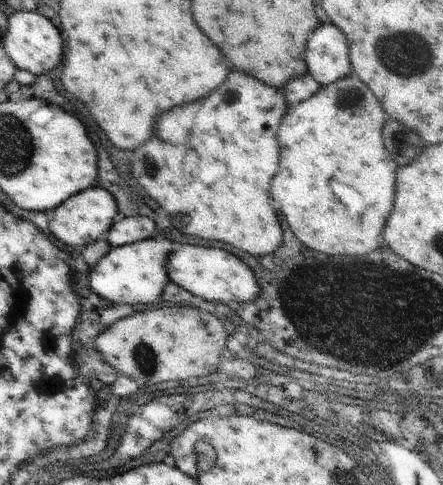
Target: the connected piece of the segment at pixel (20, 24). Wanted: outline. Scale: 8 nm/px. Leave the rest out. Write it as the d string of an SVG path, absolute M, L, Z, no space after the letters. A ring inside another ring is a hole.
M17 12L8 17L8 30L4 35L4 48L8 58L16 68L32 72L35 76L42 76L50 72L62 60L62 38L56 26L38 12Z

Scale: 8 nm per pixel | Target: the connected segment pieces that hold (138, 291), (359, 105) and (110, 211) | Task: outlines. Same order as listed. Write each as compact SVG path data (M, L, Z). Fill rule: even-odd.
M168 236L162 240L155 237L110 249L90 271L88 282L92 292L114 304L156 304L170 278L166 274L166 262L179 244Z
M356 74L338 78L338 80L328 85L320 85L320 90L317 90L312 98L302 100L300 104L287 108L287 112L283 116L277 130L278 146L281 146L279 150L279 166L278 174L275 174L275 177L272 179L270 196L272 198L272 206L274 206L274 200L276 200L276 204L280 204L280 212L284 212L286 222L290 224L292 232L296 234L296 238L304 246L308 246L312 250L318 250L322 254L328 254L328 256L336 256L336 254L338 256L364 256L364 254L370 254L370 252L380 248L380 236L382 236L386 220L388 220L392 212L394 194L396 194L394 172L399 167L396 166L396 162L392 160L392 155L388 154L388 150L384 148L384 142L382 142L382 126L386 122L386 116L387 114L384 114L382 104L378 102L378 98L374 96L372 90Z
M95 184L93 187L71 196L50 214L50 232L58 240L76 248L85 248L106 236L115 223L114 217L118 214L118 206L114 196L108 190Z

